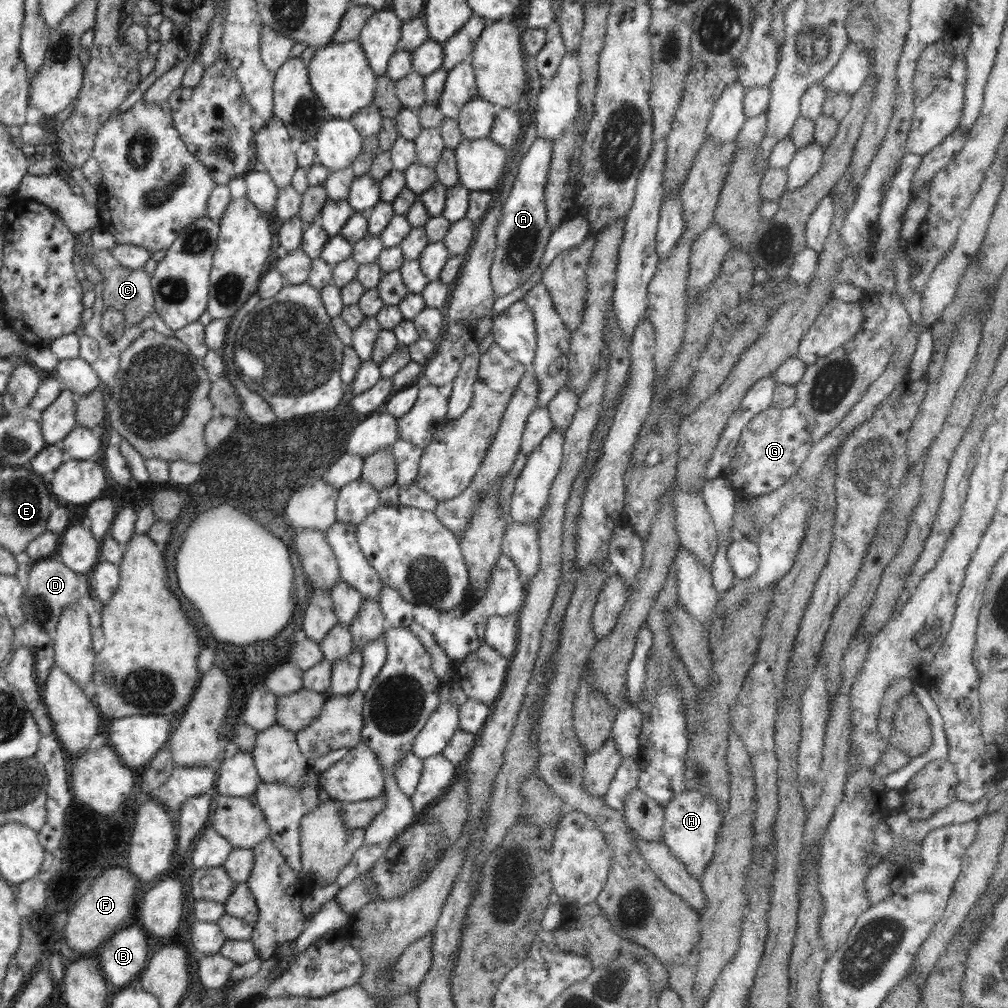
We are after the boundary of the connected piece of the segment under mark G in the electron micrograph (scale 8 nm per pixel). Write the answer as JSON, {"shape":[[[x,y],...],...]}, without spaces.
{"shape":[[[795,405],[786,408],[770,406],[756,414],[742,431],[724,476],[735,489],[741,489],[745,497],[771,494],[796,476],[812,445],[807,420]]]}

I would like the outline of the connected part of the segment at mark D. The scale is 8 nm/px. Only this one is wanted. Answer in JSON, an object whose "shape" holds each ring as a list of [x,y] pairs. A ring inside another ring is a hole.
{"shape":[[[57,557],[31,562],[28,588],[24,589],[21,598],[25,620],[36,622],[43,632],[48,632],[49,636],[52,637],[55,634],[62,609],[72,603],[87,602],[91,596],[91,591],[88,590],[89,586],[89,574],[70,570]]]}

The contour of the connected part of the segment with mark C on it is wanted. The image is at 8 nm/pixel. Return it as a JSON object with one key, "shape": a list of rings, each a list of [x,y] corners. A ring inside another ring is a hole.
{"shape":[[[110,250],[94,251],[89,258],[89,263],[98,267],[102,273],[102,300],[103,310],[113,308],[123,314],[125,328],[139,324],[148,317],[154,310],[154,297],[152,292],[152,274],[144,269],[128,269],[118,263],[112,256]]]}

